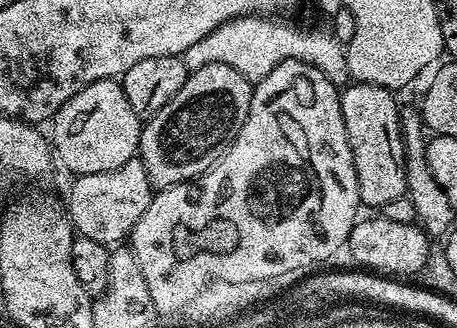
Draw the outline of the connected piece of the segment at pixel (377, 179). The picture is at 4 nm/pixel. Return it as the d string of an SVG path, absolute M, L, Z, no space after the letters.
M366 82L346 85L340 95L343 124L347 128L355 176L359 180L359 196L366 207L379 208L407 193L399 102L393 99L396 98L394 91Z

